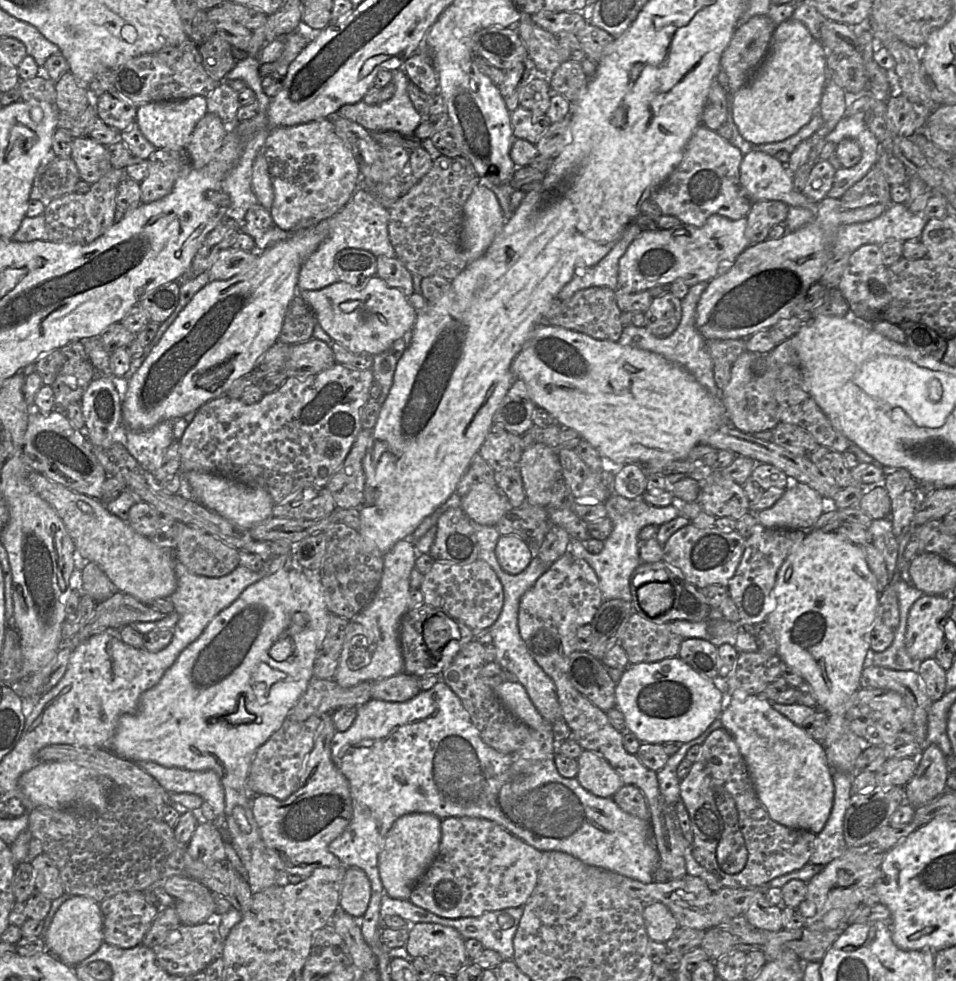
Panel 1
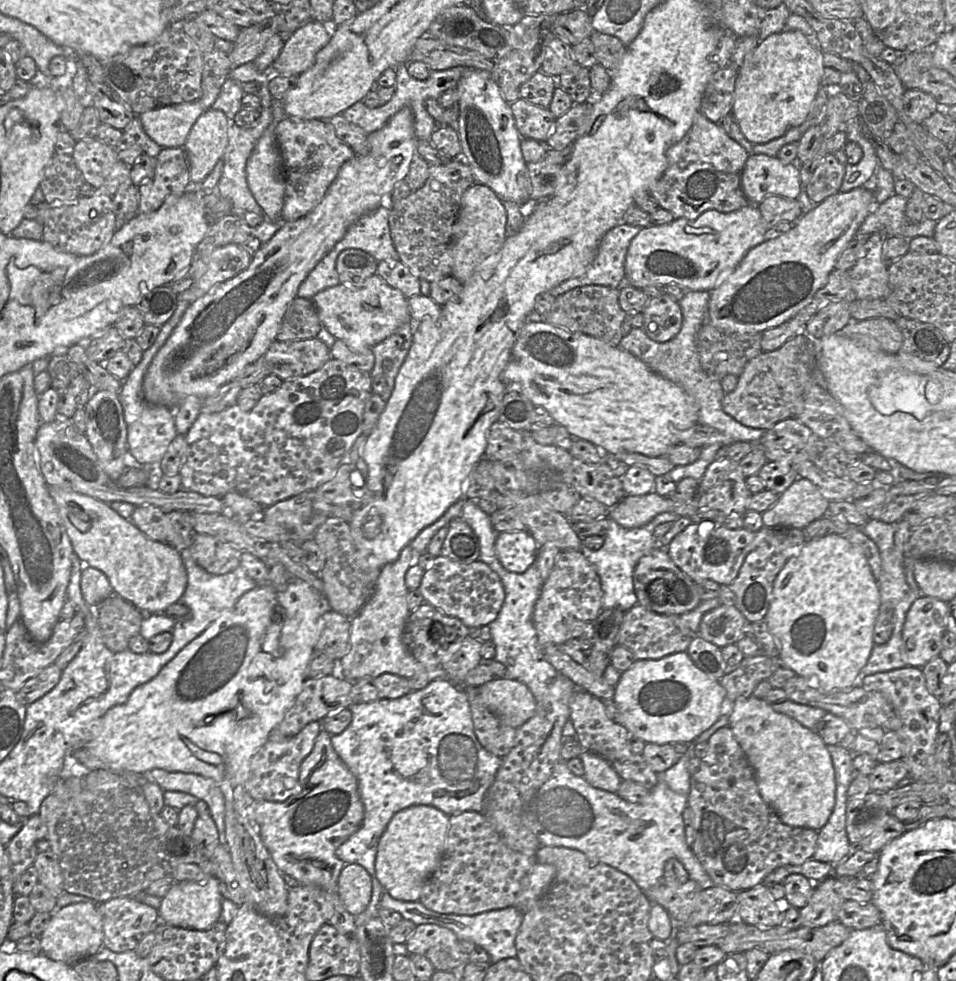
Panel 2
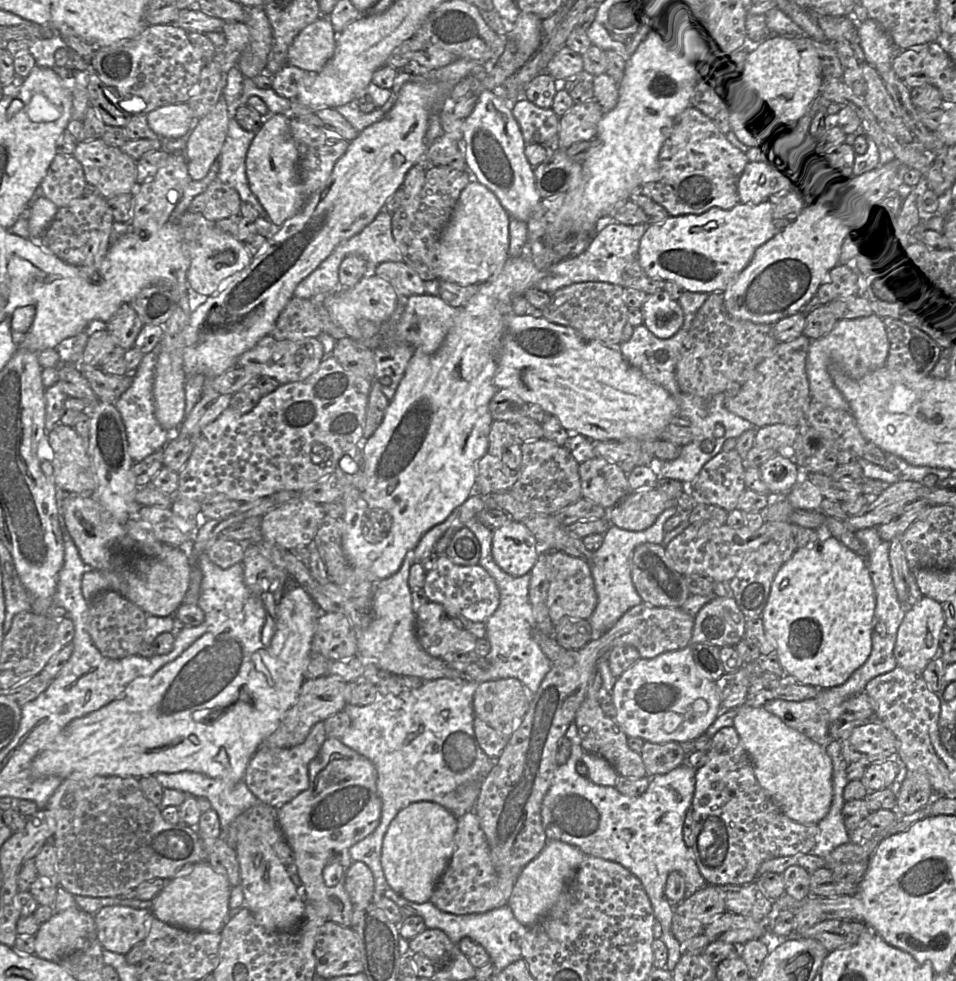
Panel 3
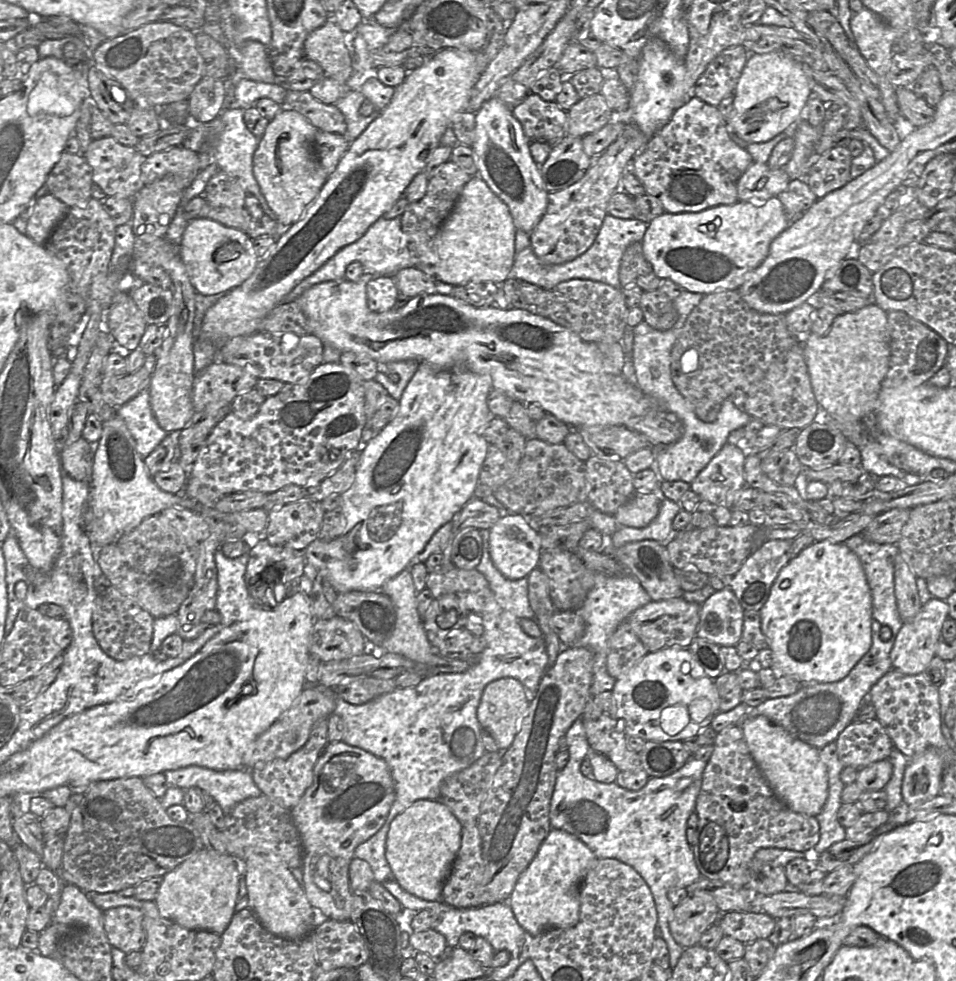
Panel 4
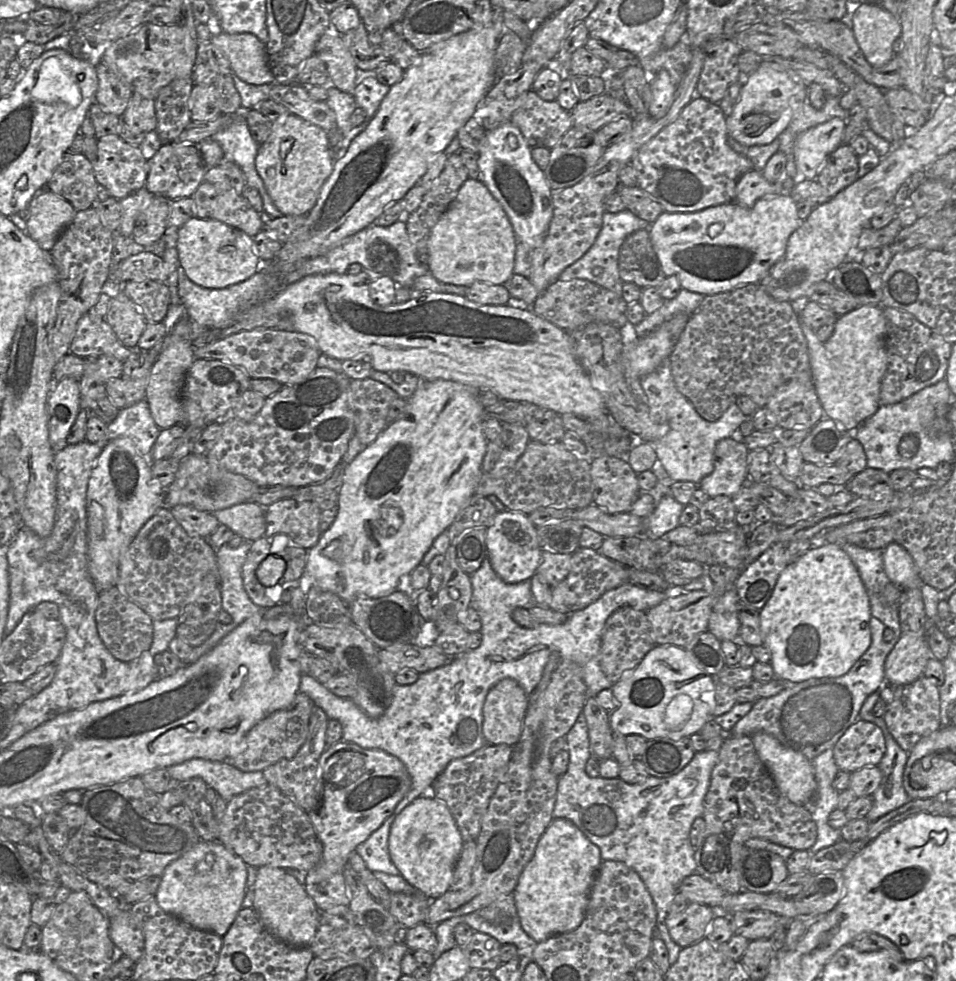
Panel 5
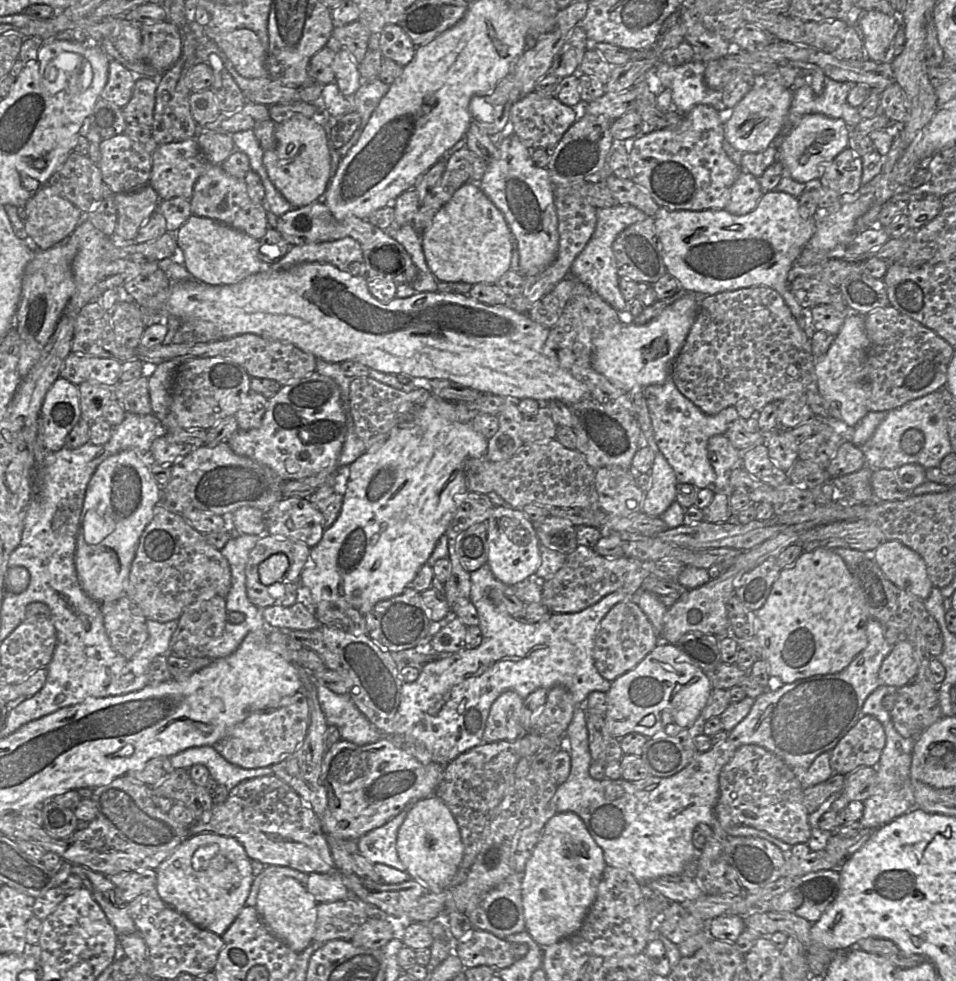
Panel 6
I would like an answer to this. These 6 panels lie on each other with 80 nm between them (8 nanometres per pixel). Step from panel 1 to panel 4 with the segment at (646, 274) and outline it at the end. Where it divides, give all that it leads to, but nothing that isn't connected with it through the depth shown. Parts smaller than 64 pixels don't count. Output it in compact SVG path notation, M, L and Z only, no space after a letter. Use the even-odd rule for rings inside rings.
M772 197L764 202L742 202L718 205L701 212L664 213L650 223L641 241L643 254L660 279L670 279L684 290L701 293L738 290L747 275L761 265L772 241L789 223L781 201Z

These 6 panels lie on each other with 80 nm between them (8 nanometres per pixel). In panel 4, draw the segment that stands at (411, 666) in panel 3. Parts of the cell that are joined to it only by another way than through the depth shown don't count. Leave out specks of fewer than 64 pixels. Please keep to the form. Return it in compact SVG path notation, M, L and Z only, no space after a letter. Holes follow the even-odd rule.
M409 566L394 578L388 580L381 588L381 592L391 599L395 607L396 618L389 636L380 647L370 647L371 650L399 654L419 663L428 662L434 656L435 649L427 638L423 619L417 610L416 595L418 592L413 584L411 567Z

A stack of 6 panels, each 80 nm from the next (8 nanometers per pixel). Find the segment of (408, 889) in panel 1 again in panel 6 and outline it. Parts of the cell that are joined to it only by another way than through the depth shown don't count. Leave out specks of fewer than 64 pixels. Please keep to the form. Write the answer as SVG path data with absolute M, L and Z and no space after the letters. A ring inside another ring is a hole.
M435 795L420 799L412 805L398 830L396 849L410 878L435 893L450 886L464 855L459 827L446 804Z

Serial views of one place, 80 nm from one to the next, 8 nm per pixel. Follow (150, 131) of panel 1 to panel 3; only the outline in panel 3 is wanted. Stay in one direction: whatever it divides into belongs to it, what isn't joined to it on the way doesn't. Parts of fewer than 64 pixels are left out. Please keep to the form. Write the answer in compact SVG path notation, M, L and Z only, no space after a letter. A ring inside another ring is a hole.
M187 103L159 107L147 114L147 121L162 140L180 138L196 126L196 118Z

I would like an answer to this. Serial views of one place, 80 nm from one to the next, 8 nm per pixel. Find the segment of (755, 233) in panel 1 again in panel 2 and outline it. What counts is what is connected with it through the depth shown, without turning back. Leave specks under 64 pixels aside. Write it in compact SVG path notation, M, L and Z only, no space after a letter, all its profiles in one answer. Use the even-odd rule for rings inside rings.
M771 195L758 205L767 231L782 221L796 222L802 215L798 199Z

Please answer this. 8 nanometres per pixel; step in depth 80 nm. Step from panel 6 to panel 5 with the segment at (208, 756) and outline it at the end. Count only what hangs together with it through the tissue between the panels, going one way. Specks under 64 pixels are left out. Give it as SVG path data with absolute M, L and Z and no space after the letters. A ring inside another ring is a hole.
M193 758L167 770L173 780L183 784L194 777L202 778L227 803L247 790L268 785L262 771L244 772L227 761Z

